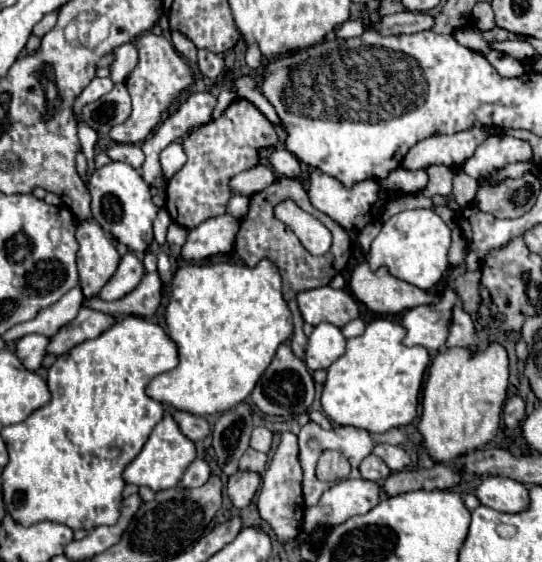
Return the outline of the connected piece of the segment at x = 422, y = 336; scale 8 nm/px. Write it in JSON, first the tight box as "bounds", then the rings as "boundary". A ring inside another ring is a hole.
{"bounds":[400,284,458,350],"boundary":[[[448,284],[442,302],[438,306],[418,306],[404,312],[400,324],[406,330],[406,346],[424,346],[426,350],[440,350],[446,342],[446,322],[450,322],[450,310],[458,302],[454,286]]]}

